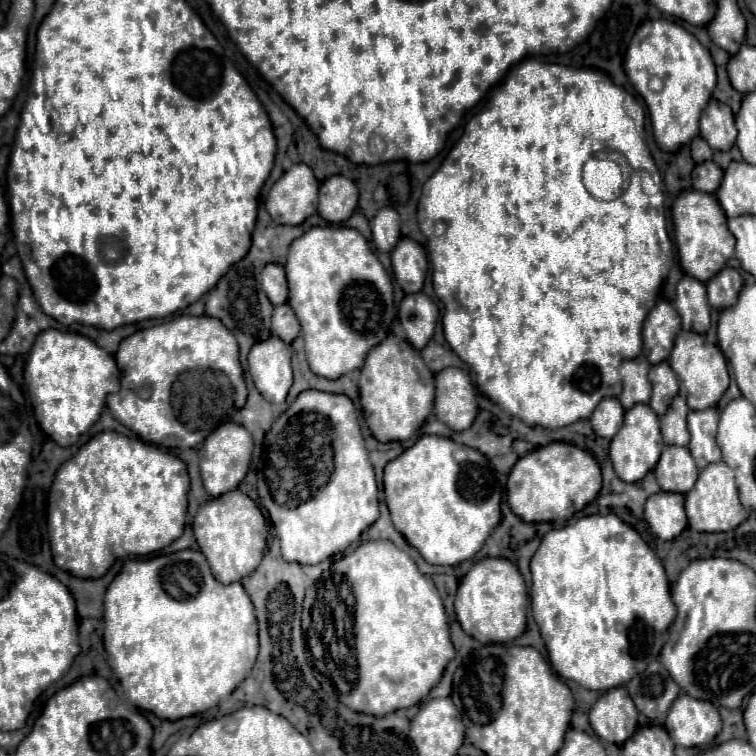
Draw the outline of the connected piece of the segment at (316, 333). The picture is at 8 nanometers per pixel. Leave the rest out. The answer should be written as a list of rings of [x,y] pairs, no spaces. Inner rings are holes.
[[[314,226],[290,244],[288,262],[284,268],[286,268],[288,288],[290,288],[288,304],[294,308],[300,320],[310,370],[318,376],[334,380],[346,372],[360,368],[368,350],[374,348],[374,344],[380,344],[388,336],[390,324],[394,320],[392,280],[386,274],[380,260],[376,258],[376,254],[368,248],[366,238],[358,230],[346,226],[344,228]],[[372,312],[380,314],[378,328],[368,326],[370,324],[368,320],[374,320]]]

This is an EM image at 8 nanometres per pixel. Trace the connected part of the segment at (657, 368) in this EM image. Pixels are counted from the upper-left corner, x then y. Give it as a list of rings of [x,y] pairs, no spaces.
[[[668,362],[654,364],[648,372],[648,378],[652,382],[650,408],[654,408],[654,412],[658,412],[660,416],[662,412],[666,412],[670,400],[678,394],[678,378]]]

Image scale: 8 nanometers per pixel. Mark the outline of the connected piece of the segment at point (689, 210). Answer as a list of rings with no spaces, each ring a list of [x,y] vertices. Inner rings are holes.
[[[684,190],[672,206],[672,220],[674,240],[684,272],[702,282],[710,280],[710,276],[722,270],[728,258],[734,254],[734,236],[728,230],[726,214],[722,212],[716,196],[698,190]]]

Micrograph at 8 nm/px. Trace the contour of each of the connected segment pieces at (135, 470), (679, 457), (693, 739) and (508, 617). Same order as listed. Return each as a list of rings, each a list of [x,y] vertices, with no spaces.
[[[100,432],[66,460],[54,476],[48,498],[48,534],[54,564],[78,578],[100,578],[116,558],[128,554],[146,556],[162,550],[182,536],[188,490],[190,478],[180,458],[154,444],[146,444],[140,438],[128,438],[118,432]]]
[[[666,446],[654,468],[654,474],[664,492],[686,494],[698,478],[698,468],[696,468],[694,458],[690,456],[688,448]]]
[[[680,694],[668,710],[666,730],[676,746],[704,746],[710,744],[722,728],[720,714],[714,704]]]
[[[482,558],[460,580],[454,610],[462,630],[482,644],[504,644],[526,628],[526,584],[516,564],[506,558]]]

